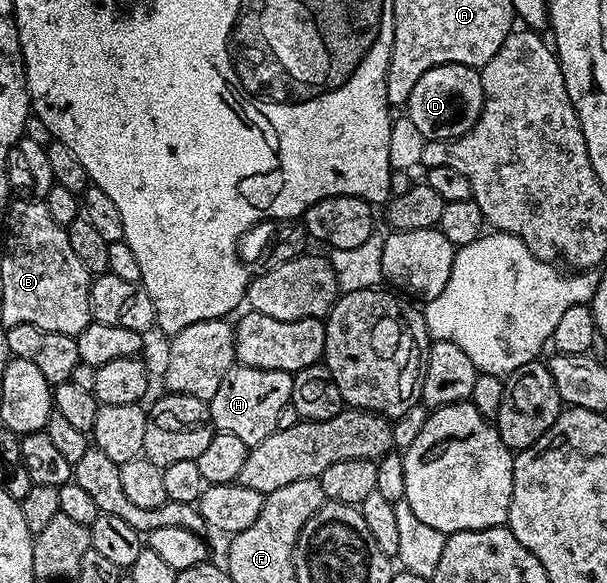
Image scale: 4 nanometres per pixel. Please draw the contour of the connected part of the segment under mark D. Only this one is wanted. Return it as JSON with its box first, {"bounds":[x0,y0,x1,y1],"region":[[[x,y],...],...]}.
{"bounds":[406,62,484,142],"region":[[[451,62],[430,68],[430,72],[422,72],[418,84],[414,84],[414,92],[410,92],[408,97],[406,117],[414,120],[424,139],[451,142],[454,138],[470,133],[474,124],[478,124],[483,107],[484,93],[480,70]]]}

